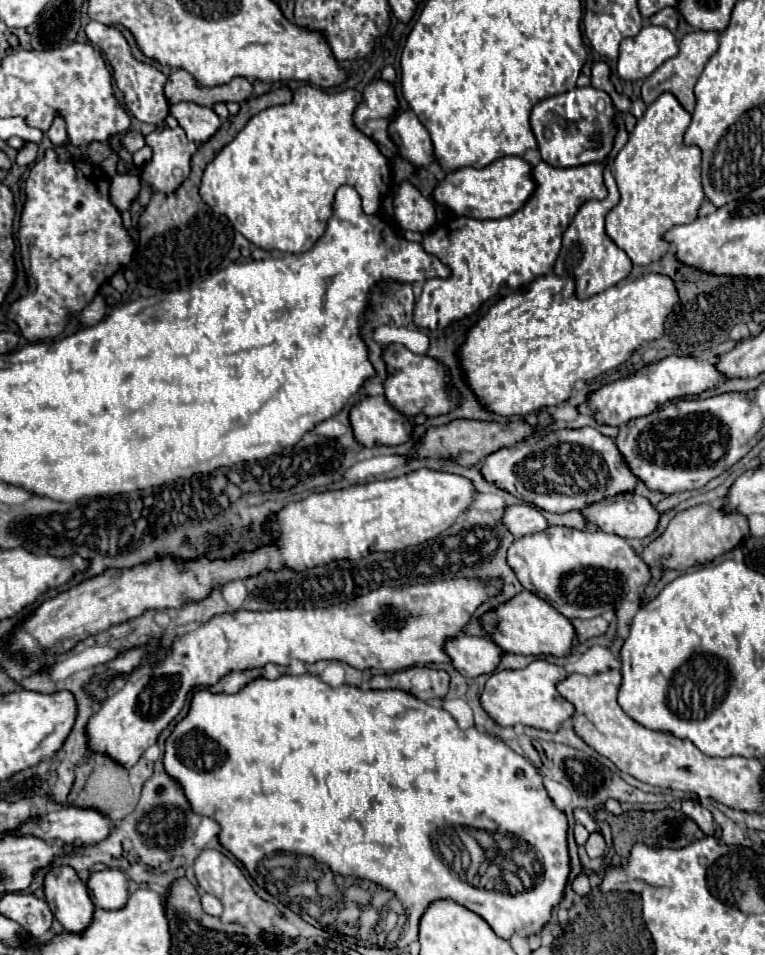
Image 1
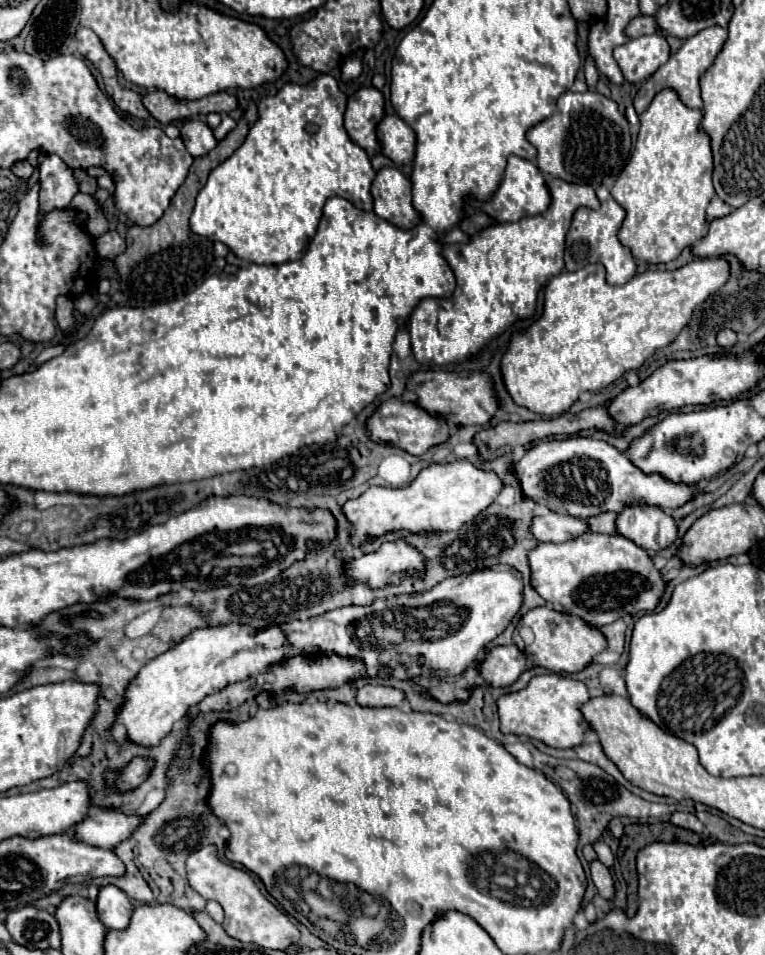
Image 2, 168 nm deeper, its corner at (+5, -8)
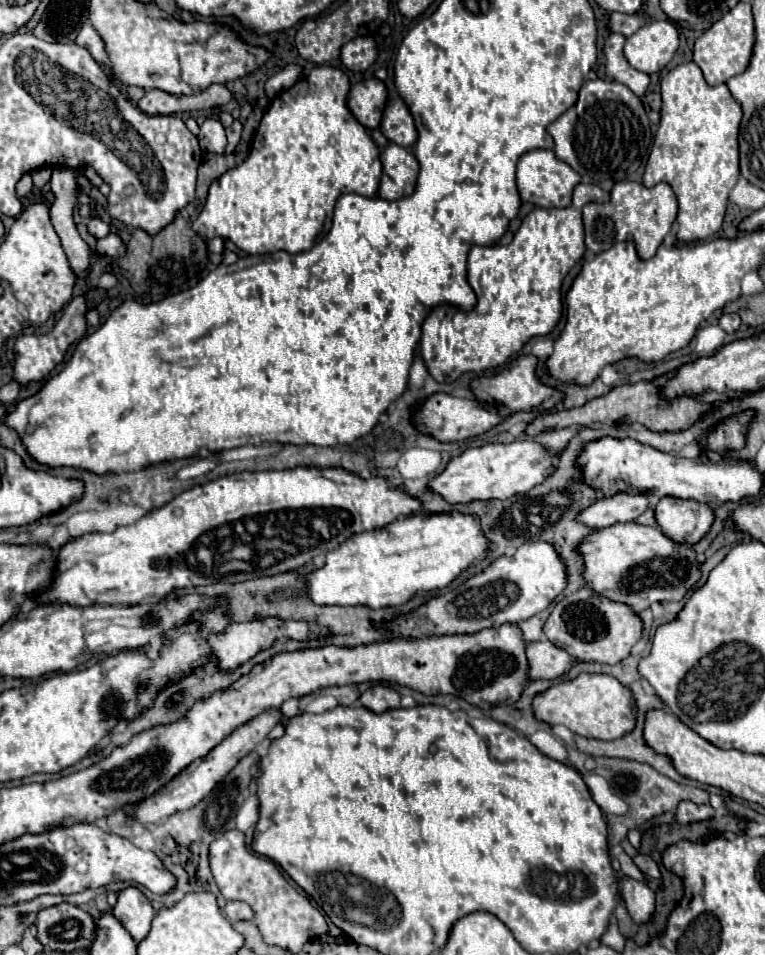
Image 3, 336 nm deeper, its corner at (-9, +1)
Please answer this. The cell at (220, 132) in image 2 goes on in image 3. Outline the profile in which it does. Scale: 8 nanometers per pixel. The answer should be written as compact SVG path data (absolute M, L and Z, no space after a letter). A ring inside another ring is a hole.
M235 120L235 122L227 128L227 138L229 138L229 144L227 144L227 150L225 150L227 154L235 150L237 142L239 142L239 138L241 138L241 130L243 130L243 124L241 124L239 120Z

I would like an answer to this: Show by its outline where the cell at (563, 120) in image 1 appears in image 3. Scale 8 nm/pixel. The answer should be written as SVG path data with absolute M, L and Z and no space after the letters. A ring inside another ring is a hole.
M609 80L585 82L575 106L561 114L547 132L555 140L555 156L567 162L583 180L631 180L651 146L651 130L645 108L627 86Z

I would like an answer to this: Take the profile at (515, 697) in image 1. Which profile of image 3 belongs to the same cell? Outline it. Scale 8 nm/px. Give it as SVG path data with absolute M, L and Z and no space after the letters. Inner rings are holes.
M579 674L575 680L563 680L533 696L533 714L539 722L551 726L563 724L583 738L615 740L633 728L633 698L627 686L607 674Z

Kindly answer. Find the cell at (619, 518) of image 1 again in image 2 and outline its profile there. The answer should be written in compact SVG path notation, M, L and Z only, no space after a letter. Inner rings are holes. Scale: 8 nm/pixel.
M651 505L625 507L617 517L617 529L651 553L669 547L677 539L677 521Z

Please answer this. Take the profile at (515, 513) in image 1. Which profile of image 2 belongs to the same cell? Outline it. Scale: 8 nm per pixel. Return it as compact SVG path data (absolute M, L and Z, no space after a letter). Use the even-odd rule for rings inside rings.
M547 511L533 519L531 531L535 533L537 541L551 541L551 543L565 543L569 539L581 537L589 531L585 519L577 519L571 515L561 515L555 511Z

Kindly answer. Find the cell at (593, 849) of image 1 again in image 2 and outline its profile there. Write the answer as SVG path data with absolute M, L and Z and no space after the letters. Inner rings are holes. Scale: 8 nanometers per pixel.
M601 861L591 863L591 877L593 877L593 883L595 883L595 887L597 887L597 891L599 891L599 895L603 899L613 899L615 897L613 877L611 877L609 869Z

